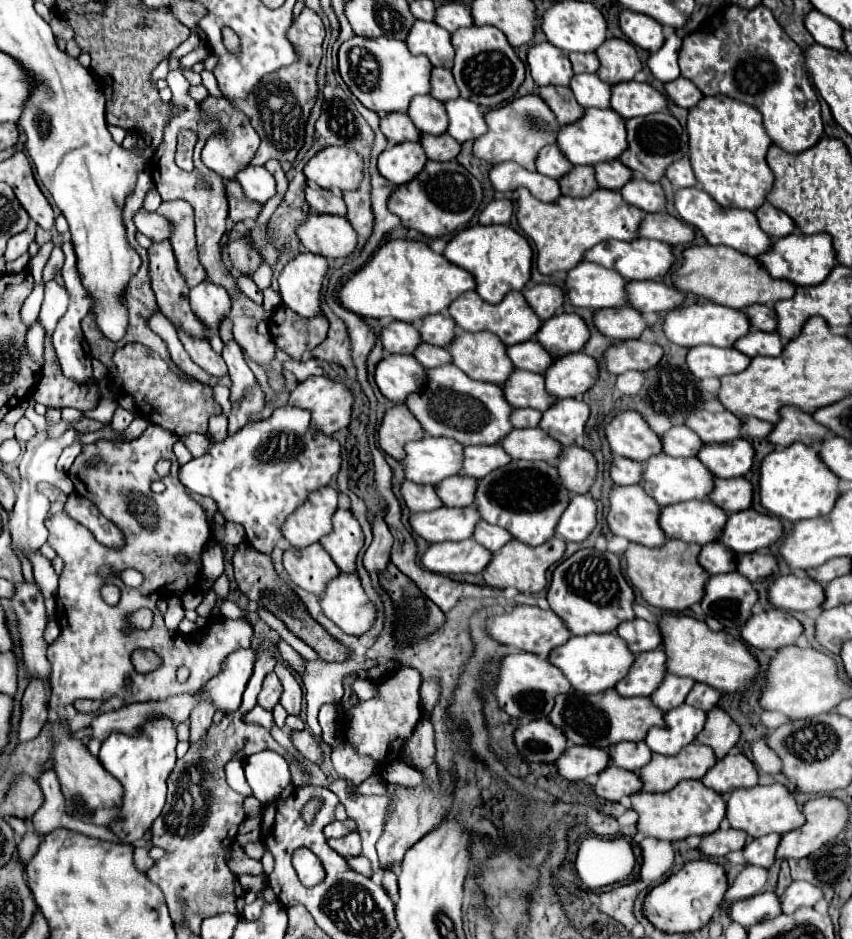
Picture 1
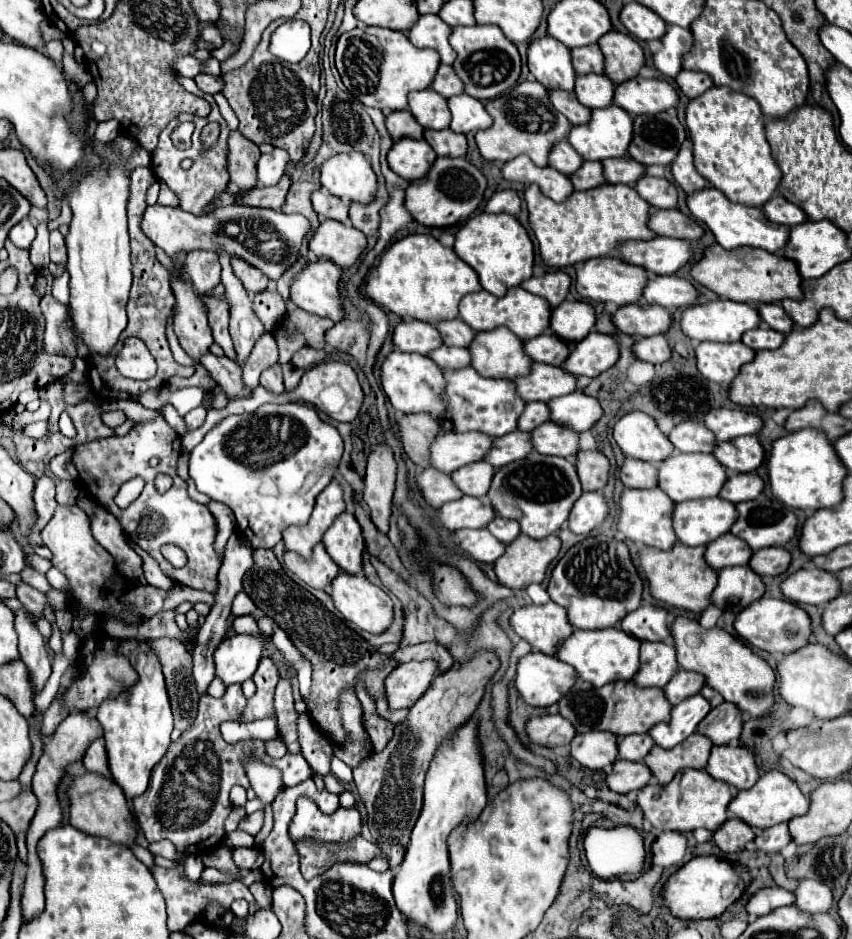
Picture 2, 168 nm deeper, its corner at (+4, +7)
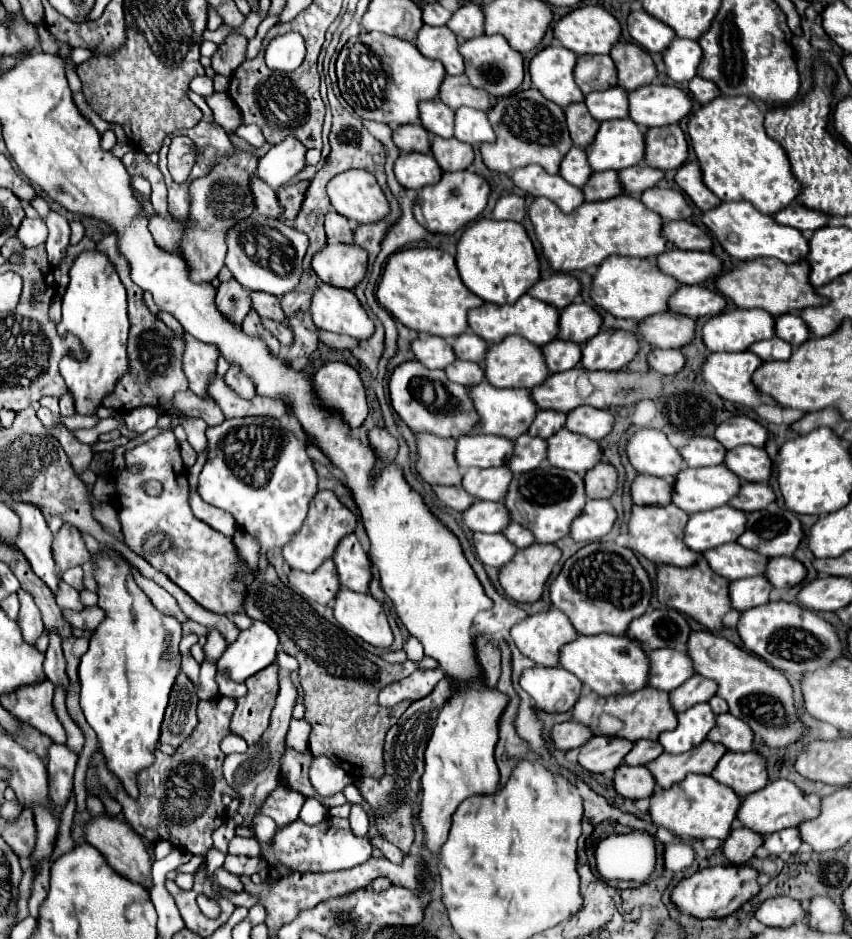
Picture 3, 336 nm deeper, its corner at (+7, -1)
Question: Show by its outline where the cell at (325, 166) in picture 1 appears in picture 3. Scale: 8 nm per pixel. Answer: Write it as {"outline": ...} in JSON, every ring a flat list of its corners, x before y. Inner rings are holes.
{"outline":[[347,170,337,174,327,184,327,192,331,206,357,224,375,224,389,214,389,200,371,172]]}

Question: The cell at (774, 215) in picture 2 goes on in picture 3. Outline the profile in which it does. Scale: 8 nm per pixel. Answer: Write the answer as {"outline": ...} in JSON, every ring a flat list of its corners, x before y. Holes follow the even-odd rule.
{"outline":[[793,202,791,206,787,206,785,210,777,212,773,216,779,224,783,226,791,226,791,228,799,228,801,232,813,232,817,228,823,228,829,224,831,216,819,212,819,210,811,210,811,208,805,208,803,204,799,202]]}

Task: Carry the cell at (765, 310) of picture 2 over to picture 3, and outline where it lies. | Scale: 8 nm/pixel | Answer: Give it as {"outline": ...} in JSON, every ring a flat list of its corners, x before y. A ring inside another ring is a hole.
{"outline":[[783,314,783,316,779,316,777,322,775,322,775,330,777,330,779,338,783,338,785,342,789,342,789,344,793,344,797,348,811,336,807,324,797,314]]}

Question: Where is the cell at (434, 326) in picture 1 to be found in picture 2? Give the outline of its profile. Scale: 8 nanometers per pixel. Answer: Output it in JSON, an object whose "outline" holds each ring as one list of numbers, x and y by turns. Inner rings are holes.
{"outline":[[460,318,454,320,440,320,436,322,436,330,442,336,442,342,446,346,468,346,468,342,472,342,474,338,474,330,470,330,470,326,466,326,466,322,462,322]]}

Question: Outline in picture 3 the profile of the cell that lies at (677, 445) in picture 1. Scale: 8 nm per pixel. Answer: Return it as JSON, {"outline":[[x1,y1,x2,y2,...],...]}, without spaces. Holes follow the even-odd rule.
{"outline":[[691,438,691,442,681,448,681,456,687,462,689,468,701,468,701,466,717,466,723,464,727,450,723,444,719,444,715,438]]}

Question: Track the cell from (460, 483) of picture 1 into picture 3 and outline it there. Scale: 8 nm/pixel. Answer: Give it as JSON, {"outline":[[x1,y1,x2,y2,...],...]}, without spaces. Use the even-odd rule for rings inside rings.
{"outline":[[471,468,463,476,463,488,477,500,503,500,511,482,511,470,499,468]]}

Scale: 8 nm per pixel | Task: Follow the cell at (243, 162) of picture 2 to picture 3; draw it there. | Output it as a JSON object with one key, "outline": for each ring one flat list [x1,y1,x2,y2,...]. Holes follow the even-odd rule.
{"outline":[[253,176,251,190,253,190,255,206,257,206,257,212,259,212,259,214,263,214,263,216,267,216,267,218,283,220,283,218,281,218,283,208,281,208,281,204,277,202,277,194,273,192,271,186,267,186,263,180,259,180,257,176]]}

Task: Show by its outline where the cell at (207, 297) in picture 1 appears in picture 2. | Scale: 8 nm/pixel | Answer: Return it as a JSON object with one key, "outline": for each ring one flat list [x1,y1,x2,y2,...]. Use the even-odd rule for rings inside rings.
{"outline":[[188,252,184,260,184,272,190,276,194,290,200,296,210,294,220,282,220,266,218,258,214,258,214,252]]}

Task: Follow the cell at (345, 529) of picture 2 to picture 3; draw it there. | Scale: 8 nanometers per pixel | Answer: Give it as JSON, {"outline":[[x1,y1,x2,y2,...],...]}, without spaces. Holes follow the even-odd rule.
{"outline":[[349,534,347,538,343,538,343,542,339,542,333,560,337,564,341,586,345,586,353,592,367,594,369,582,373,578,371,560,355,534]]}

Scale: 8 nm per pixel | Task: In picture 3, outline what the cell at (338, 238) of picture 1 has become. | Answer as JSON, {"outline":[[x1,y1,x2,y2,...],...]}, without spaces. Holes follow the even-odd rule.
{"outline":[[327,244,313,258,313,270,331,286,353,290,367,272,367,252,357,244]]}

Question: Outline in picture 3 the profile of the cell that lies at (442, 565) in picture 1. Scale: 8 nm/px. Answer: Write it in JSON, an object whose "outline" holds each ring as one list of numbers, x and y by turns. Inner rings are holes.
{"outline":[[475,532,475,548,477,556,485,566,501,568,505,566,517,552,517,548,503,536,503,534,483,534]]}

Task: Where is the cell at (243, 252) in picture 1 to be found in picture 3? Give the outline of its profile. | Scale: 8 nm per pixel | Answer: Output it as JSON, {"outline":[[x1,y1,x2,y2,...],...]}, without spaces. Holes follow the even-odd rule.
{"outline":[[251,292,251,306,255,306,255,310,259,310,261,318,269,318,281,324,289,324,287,316,281,310,279,298,273,294,263,294,263,292]]}

